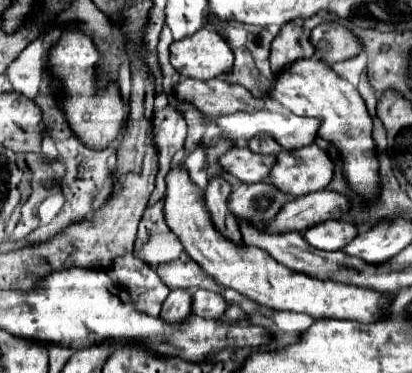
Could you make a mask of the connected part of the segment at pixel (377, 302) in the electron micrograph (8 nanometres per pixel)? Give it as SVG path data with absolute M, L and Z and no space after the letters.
M174 166L170 176L166 178L166 222L172 232L180 238L186 254L208 272L218 284L232 288L246 298L274 308L274 310L292 310L304 312L312 318L352 318L364 324L378 320L378 316L386 316L386 304L390 304L392 294L376 294L368 288L358 288L350 284L340 284L334 280L318 280L310 276L302 276L302 272L290 272L288 268L280 268L276 260L272 260L266 252L250 246L236 246L226 240L214 224L210 224L210 214L206 212L206 204L198 198L196 184L188 178L188 174Z

